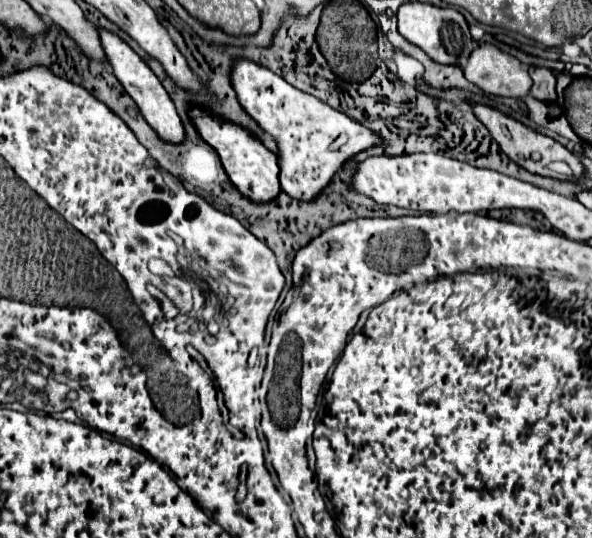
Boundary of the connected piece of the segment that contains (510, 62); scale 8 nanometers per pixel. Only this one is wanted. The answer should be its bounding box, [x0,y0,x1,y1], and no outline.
[464,43,532,99]

